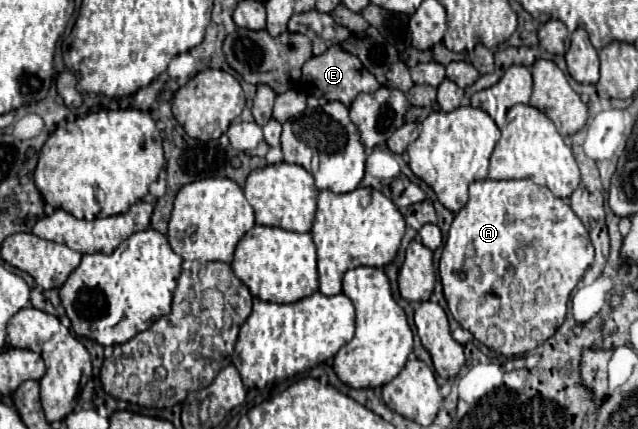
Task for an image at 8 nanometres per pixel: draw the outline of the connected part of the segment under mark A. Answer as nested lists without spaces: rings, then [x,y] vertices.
[[[485,178],[485,180],[473,182],[469,186],[469,202],[461,208],[459,214],[455,214],[455,220],[449,228],[447,242],[443,246],[438,270],[440,280],[443,282],[443,292],[445,292],[445,298],[447,298],[447,306],[453,314],[453,318],[461,324],[461,328],[469,330],[481,344],[495,350],[497,354],[521,356],[521,354],[537,348],[545,340],[549,340],[557,332],[557,328],[563,324],[563,320],[567,316],[569,296],[571,296],[573,288],[577,286],[577,282],[583,278],[585,270],[591,266],[593,258],[595,258],[595,250],[593,250],[593,244],[589,240],[587,228],[583,226],[579,216],[571,210],[571,206],[565,200],[553,196],[549,192],[549,188],[541,188],[541,186],[533,184],[533,180],[489,180],[489,178]]]

